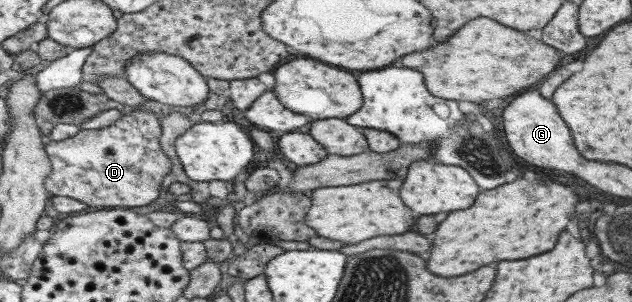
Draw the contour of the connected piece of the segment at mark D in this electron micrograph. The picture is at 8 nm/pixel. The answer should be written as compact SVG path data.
M123 109L122 115L110 126L98 130L79 130L79 132L60 140L46 141L44 152L50 162L50 173L44 177L44 186L52 195L74 198L88 207L104 209L128 209L150 204L159 197L162 177L170 170L170 159L160 150L161 122L145 109Z

